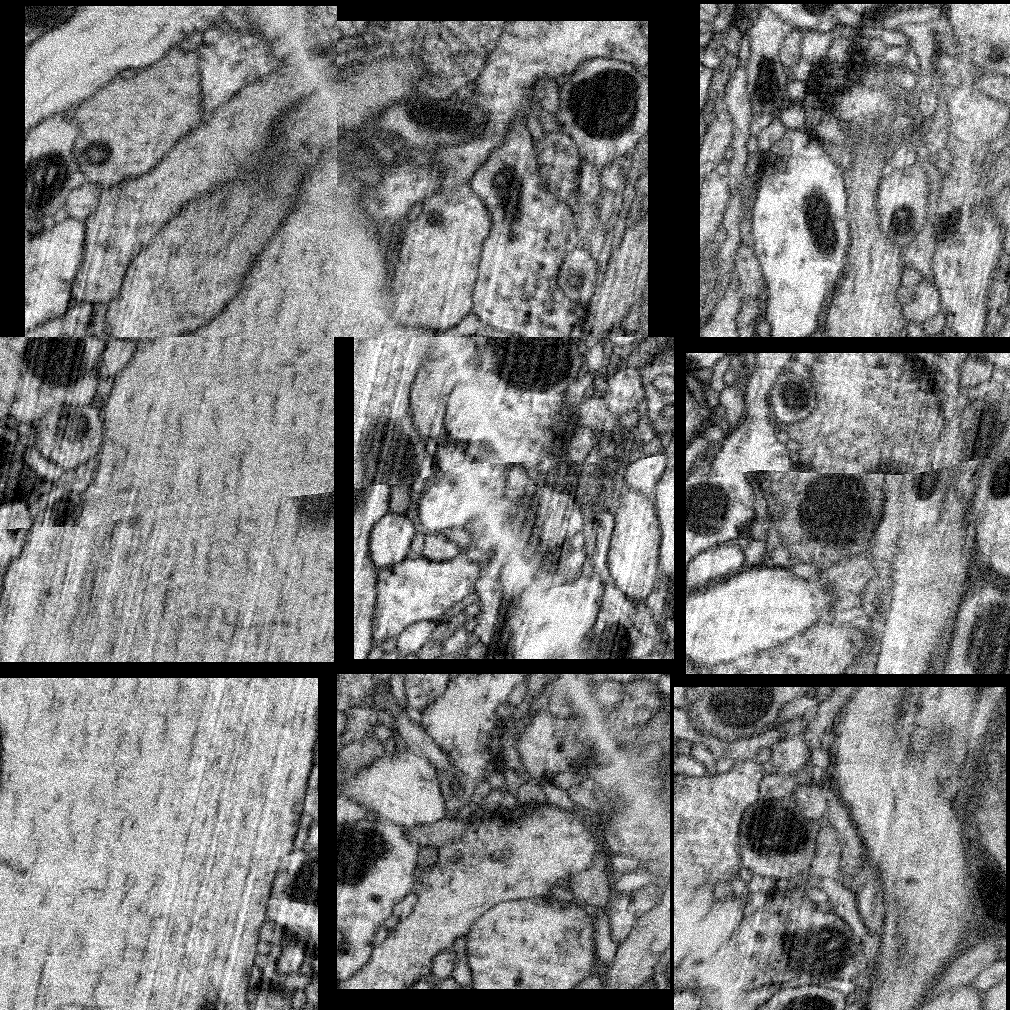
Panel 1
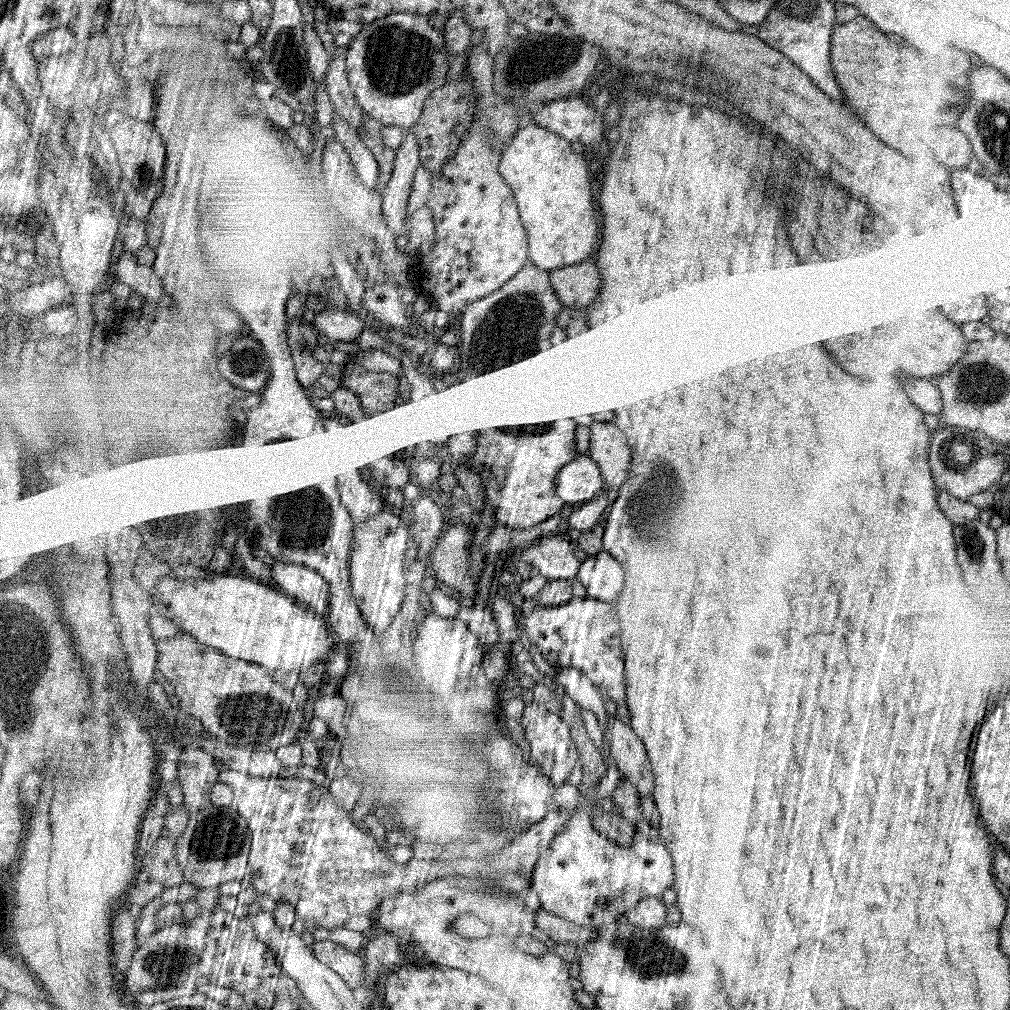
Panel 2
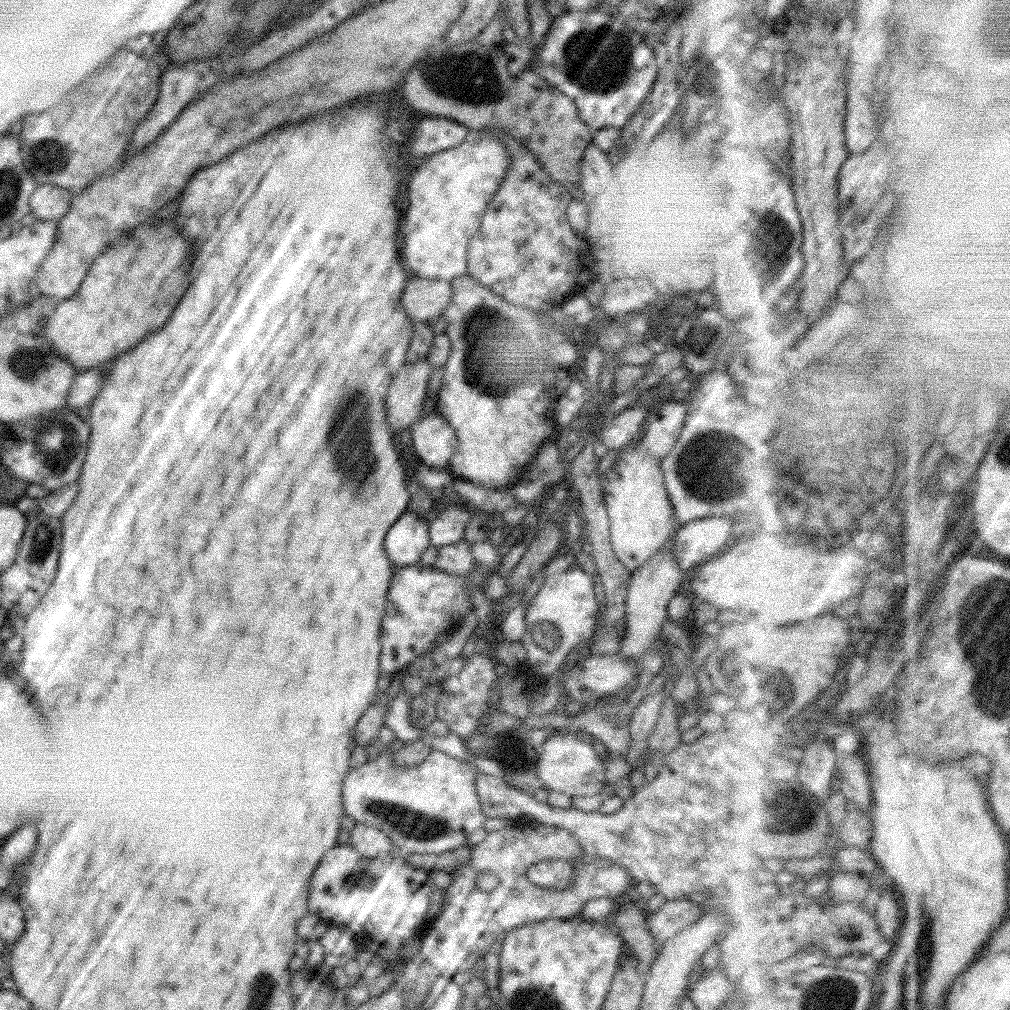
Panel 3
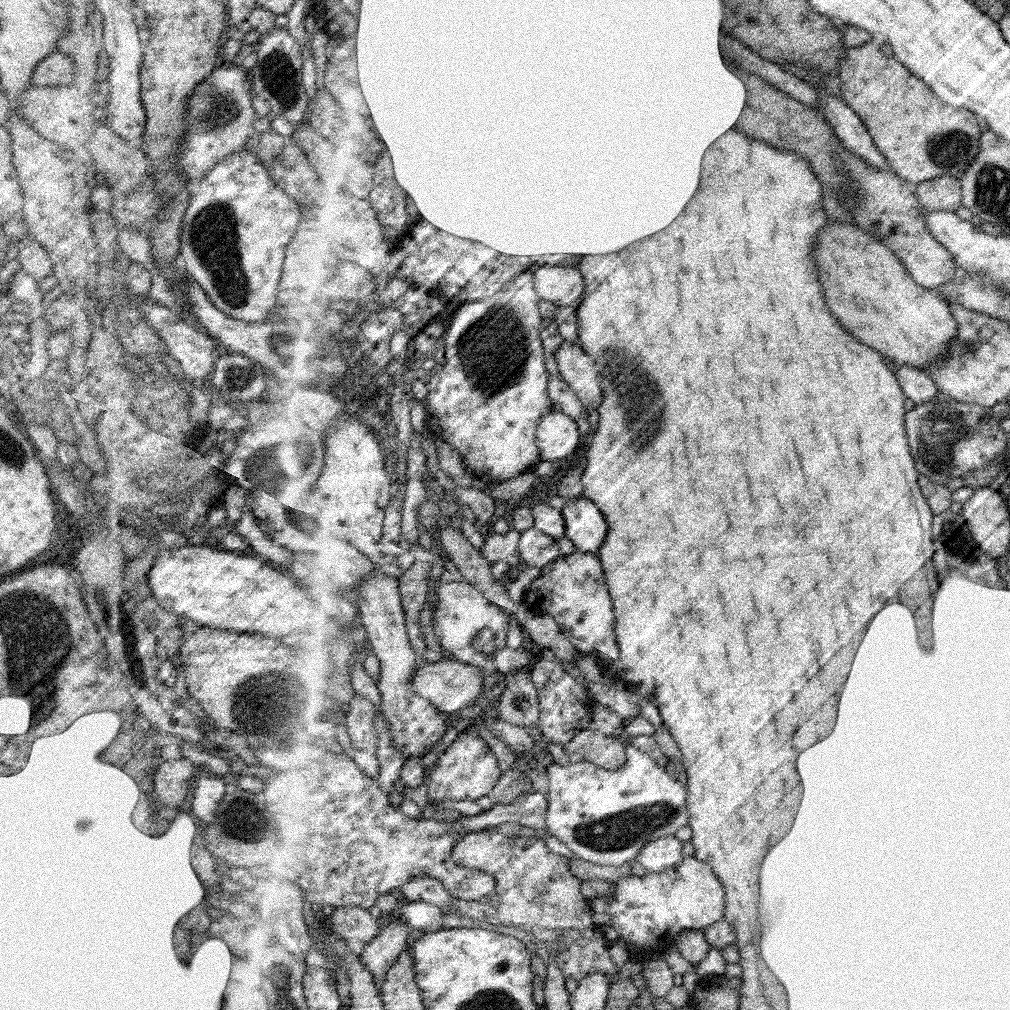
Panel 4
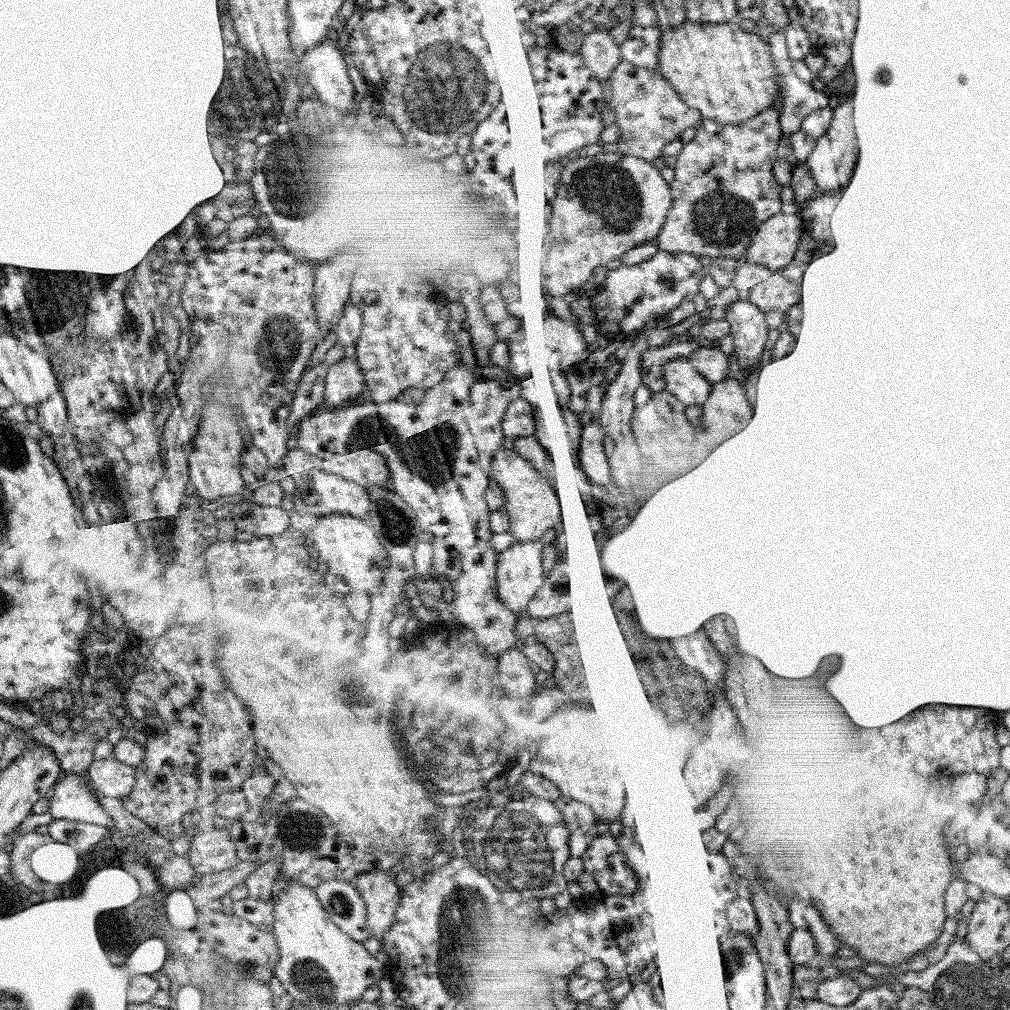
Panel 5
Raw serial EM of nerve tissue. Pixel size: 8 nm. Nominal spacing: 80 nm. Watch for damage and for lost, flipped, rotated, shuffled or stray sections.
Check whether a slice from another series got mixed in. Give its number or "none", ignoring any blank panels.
5

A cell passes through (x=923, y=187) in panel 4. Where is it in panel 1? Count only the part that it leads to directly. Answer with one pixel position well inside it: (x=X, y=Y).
(x=80, y=204)

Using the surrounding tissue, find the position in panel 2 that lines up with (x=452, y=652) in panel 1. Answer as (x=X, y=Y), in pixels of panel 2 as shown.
(x=545, y=706)

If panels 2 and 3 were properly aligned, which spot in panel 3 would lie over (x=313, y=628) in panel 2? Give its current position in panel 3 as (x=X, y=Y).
(x=700, y=575)

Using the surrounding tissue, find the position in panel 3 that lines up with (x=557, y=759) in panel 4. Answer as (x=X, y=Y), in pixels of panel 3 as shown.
(x=471, y=750)

